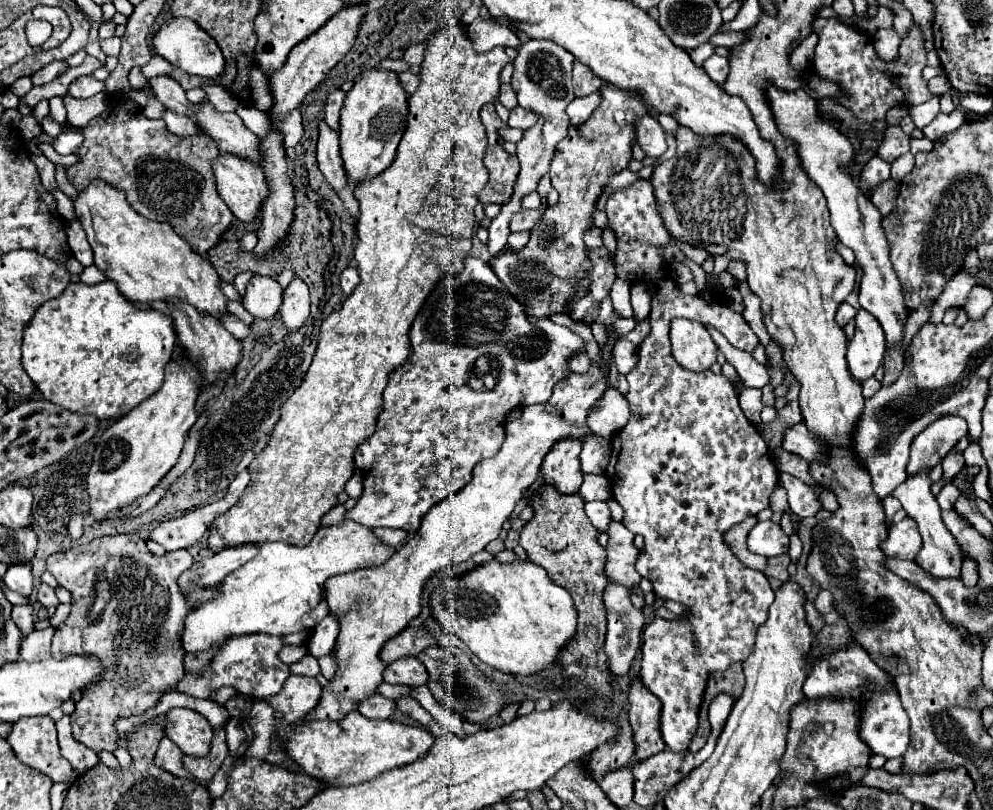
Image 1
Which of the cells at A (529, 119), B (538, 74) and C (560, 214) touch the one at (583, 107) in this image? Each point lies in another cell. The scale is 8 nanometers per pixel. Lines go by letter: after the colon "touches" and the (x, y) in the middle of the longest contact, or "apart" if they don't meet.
A: apart
B: touches (566, 112)
C: touches (590, 113)

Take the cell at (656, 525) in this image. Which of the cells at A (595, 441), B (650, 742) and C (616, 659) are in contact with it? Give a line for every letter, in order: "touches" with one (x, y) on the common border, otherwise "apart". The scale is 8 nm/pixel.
A: touches (609, 457)
B: touches (660, 709)
C: touches (641, 634)

